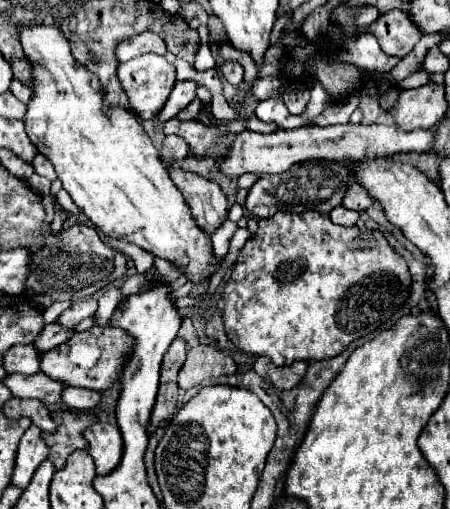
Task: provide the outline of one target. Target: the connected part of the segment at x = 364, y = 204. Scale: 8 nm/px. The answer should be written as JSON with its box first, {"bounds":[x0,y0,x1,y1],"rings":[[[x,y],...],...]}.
{"bounds":[343,183,373,211],"rings":[[[351,183],[347,195],[343,197],[343,207],[353,209],[353,211],[365,211],[373,205],[373,197],[369,195],[369,191],[361,185],[361,183]]]}

